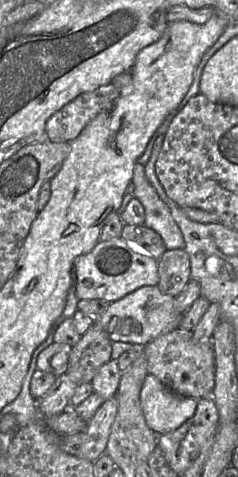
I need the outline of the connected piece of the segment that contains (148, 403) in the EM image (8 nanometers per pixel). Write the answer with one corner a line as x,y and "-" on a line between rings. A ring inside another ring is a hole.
148,374
140,391
140,404
147,426
157,435
179,428
190,419
198,401
182,396

